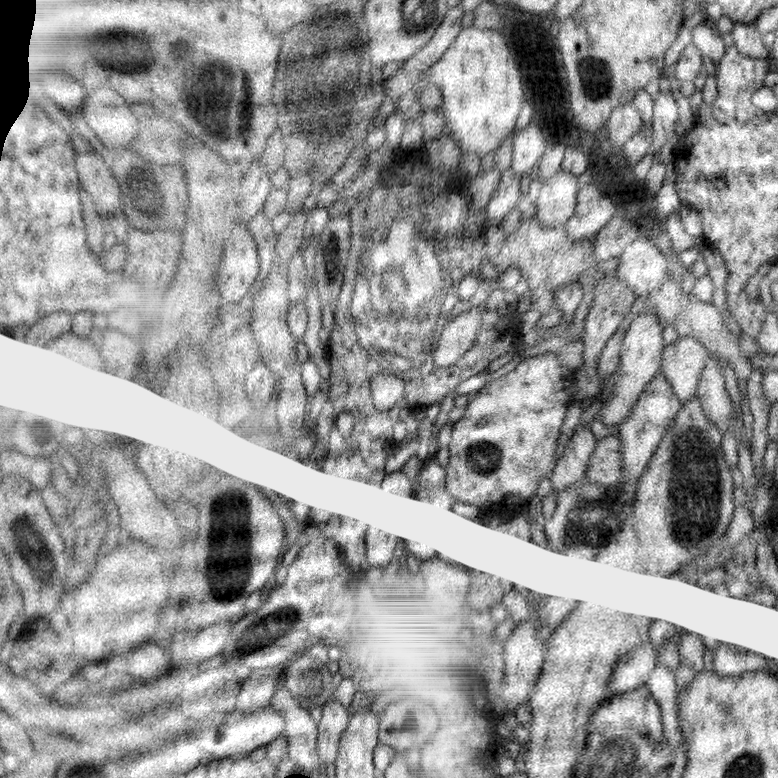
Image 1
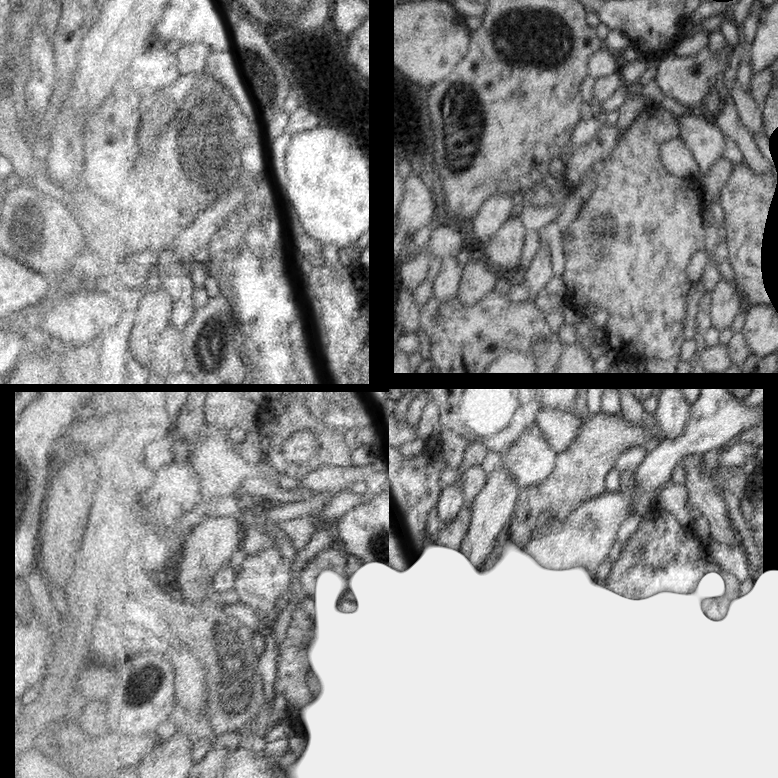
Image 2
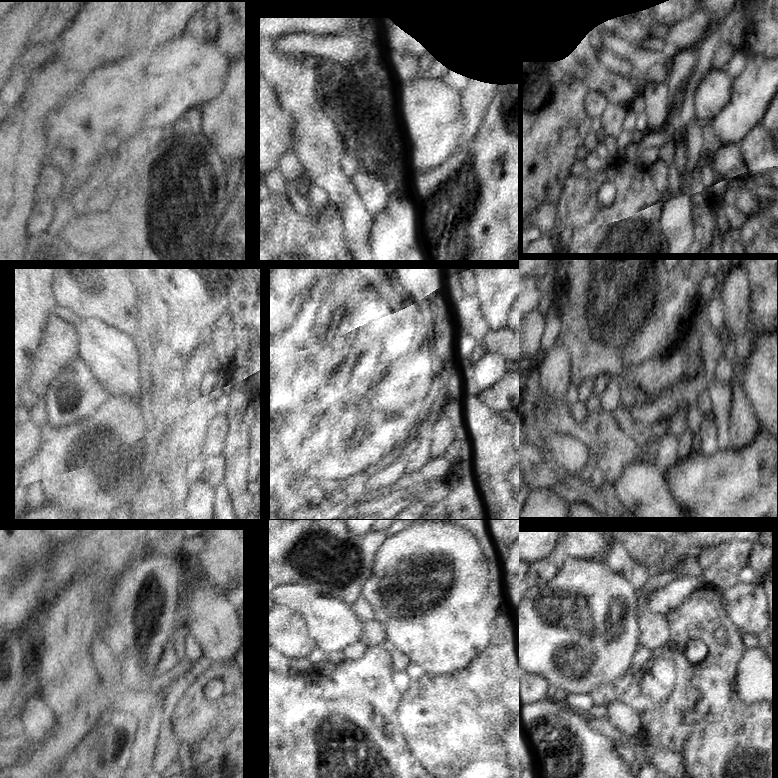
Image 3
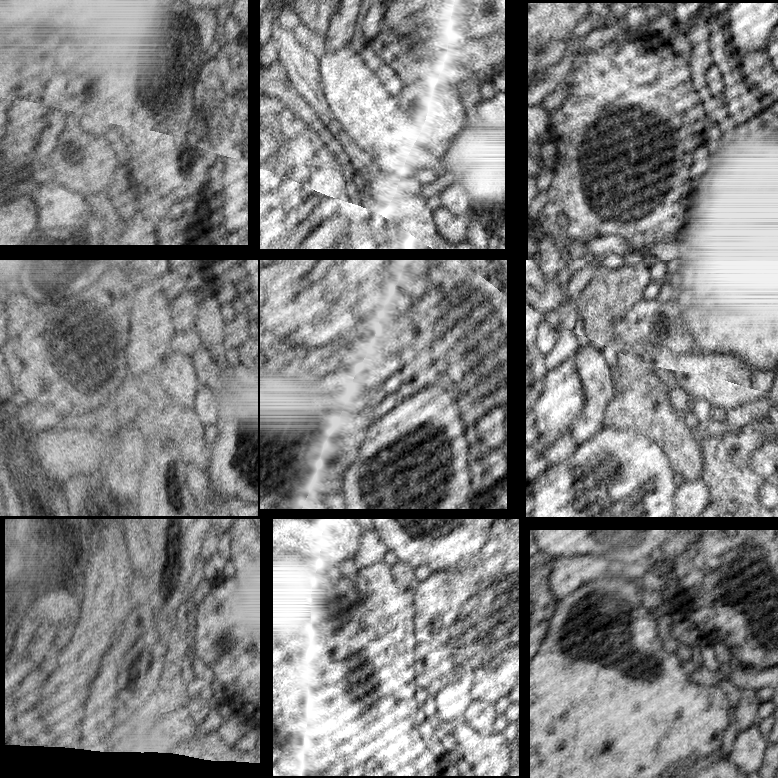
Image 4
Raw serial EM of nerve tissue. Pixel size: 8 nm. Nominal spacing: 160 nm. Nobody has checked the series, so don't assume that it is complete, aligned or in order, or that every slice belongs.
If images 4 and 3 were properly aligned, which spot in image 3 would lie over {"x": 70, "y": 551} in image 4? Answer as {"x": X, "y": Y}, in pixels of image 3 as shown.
{"x": 24, "y": 666}

